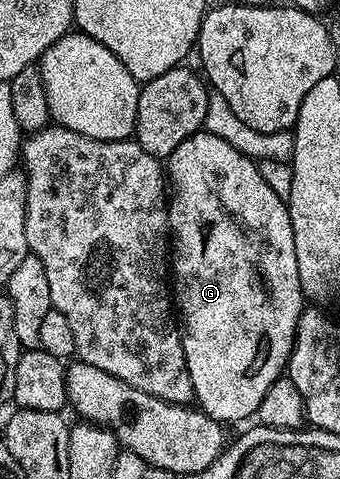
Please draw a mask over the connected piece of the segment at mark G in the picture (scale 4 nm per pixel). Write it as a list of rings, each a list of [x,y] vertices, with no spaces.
[[[205,129],[192,137],[180,141],[168,160],[168,187],[172,194],[168,199],[168,231],[172,236],[172,291],[176,296],[176,307],[182,310],[180,315],[180,334],[182,352],[186,358],[186,368],[194,386],[194,399],[197,406],[223,425],[238,423],[241,419],[257,416],[260,401],[264,393],[272,389],[278,379],[283,378],[290,362],[290,350],[294,347],[294,332],[298,329],[298,319],[304,310],[304,296],[300,285],[300,273],[296,265],[296,245],[292,233],[290,208],[287,200],[276,197],[272,185],[264,181],[262,168],[255,160],[242,155],[223,137],[214,136]]]

